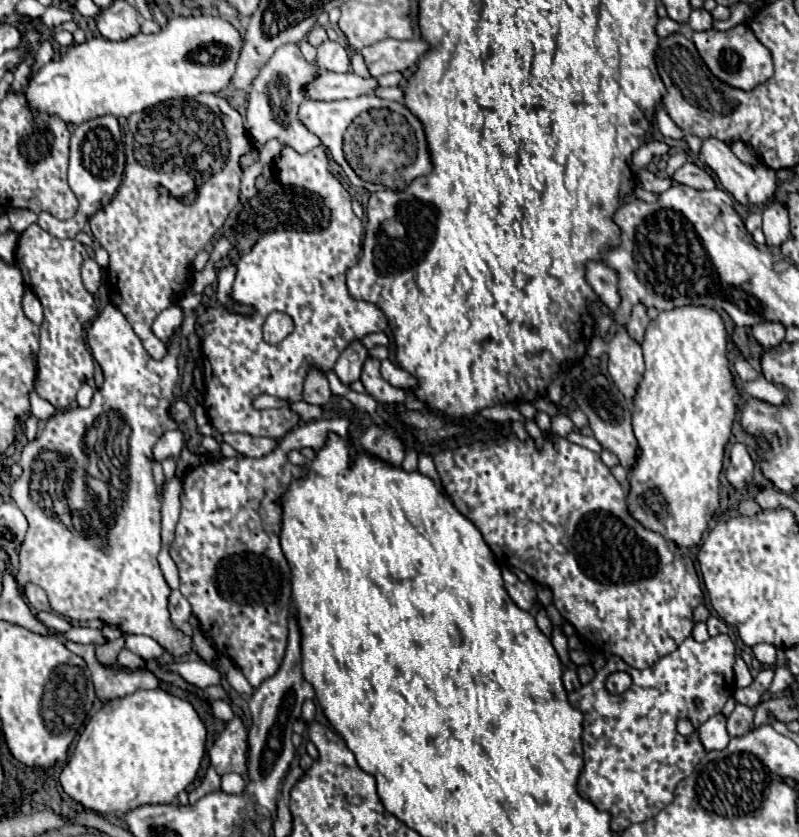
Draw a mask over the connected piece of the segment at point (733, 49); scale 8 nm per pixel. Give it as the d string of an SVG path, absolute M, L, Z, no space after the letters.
M743 24L735 26L727 32L719 32L719 30L695 32L693 42L695 42L703 62L711 70L711 74L715 78L719 78L721 82L729 84L731 88L751 90L763 82L767 82L773 76L773 62L771 62L769 50L755 38L751 28L747 28Z

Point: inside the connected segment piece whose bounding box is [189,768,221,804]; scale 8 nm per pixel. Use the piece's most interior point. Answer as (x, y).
(211, 783)

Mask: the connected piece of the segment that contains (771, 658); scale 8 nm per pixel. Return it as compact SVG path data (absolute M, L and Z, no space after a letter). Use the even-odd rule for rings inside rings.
M757 644L757 646L753 646L753 656L765 666L771 666L775 662L775 652L777 652L777 648L773 648L771 644Z

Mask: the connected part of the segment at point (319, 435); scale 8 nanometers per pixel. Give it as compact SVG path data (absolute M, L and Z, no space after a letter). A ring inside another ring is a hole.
M345 412L343 416L327 418L327 420L311 420L303 426L293 428L285 438L277 442L277 448L263 456L263 458L247 458L247 456L233 456L221 458L211 464L201 464L193 468L183 478L183 496L181 496L181 516L175 528L175 538L169 546L169 554L179 568L181 576L181 594L189 600L193 614L199 618L201 628L209 634L215 644L215 650L227 656L233 664L241 668L247 682L257 688L263 680L271 678L283 662L285 648L287 648L287 618L289 618L289 598L291 598L291 584L287 582L287 560L281 552L279 540L269 538L263 530L261 520L261 500L265 494L265 482L269 488L287 488L293 476L301 476L301 466L293 466L287 460L287 452L293 448L303 446L317 446L325 444L327 432L337 432L345 436L349 430L351 414Z

